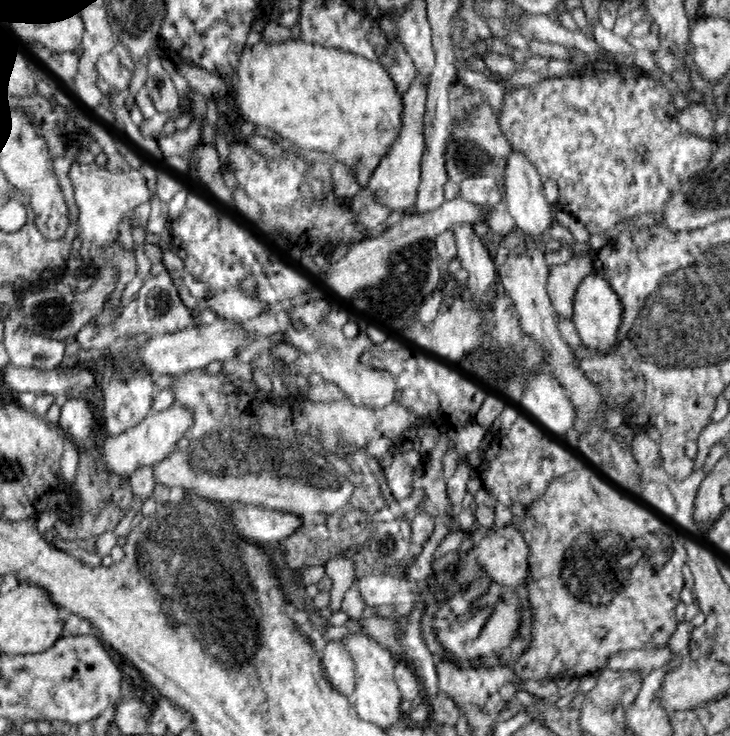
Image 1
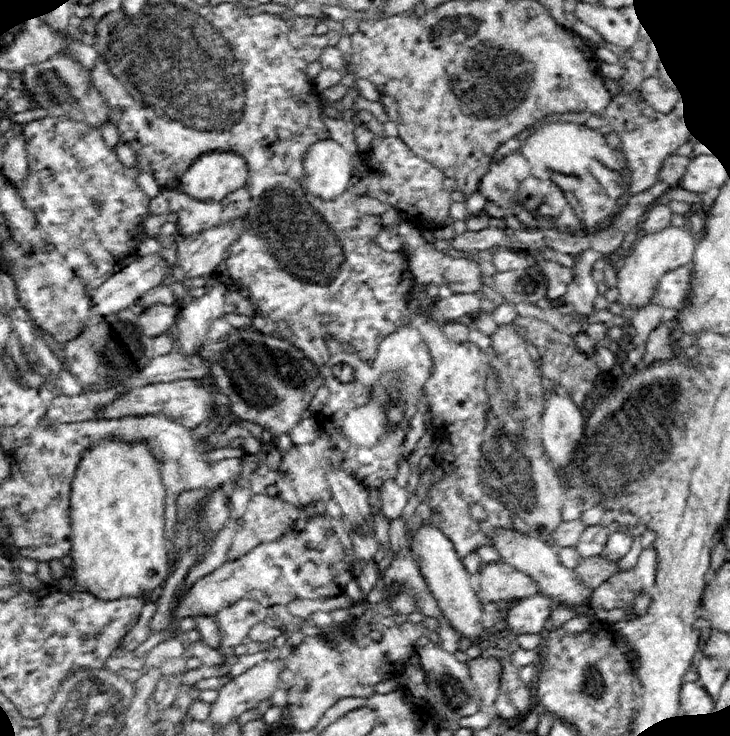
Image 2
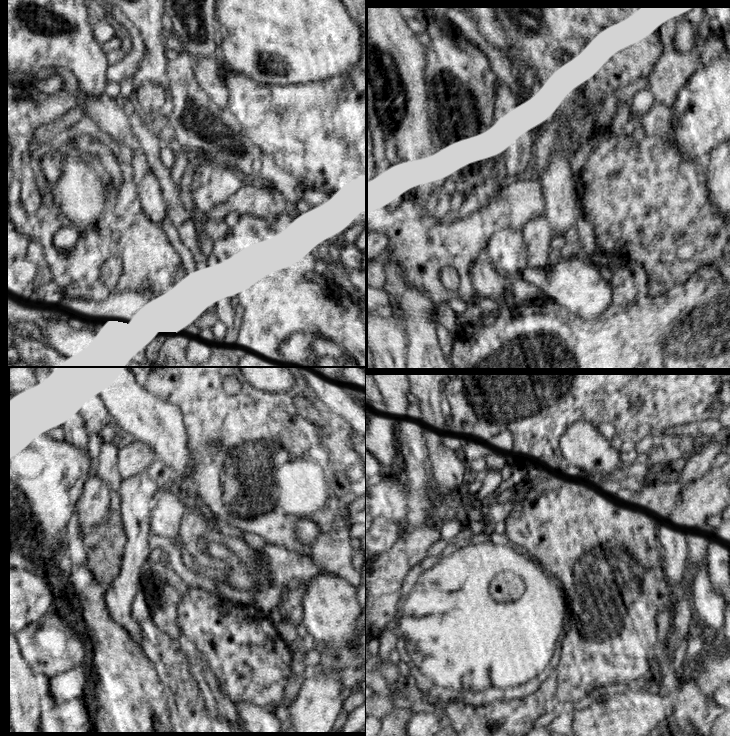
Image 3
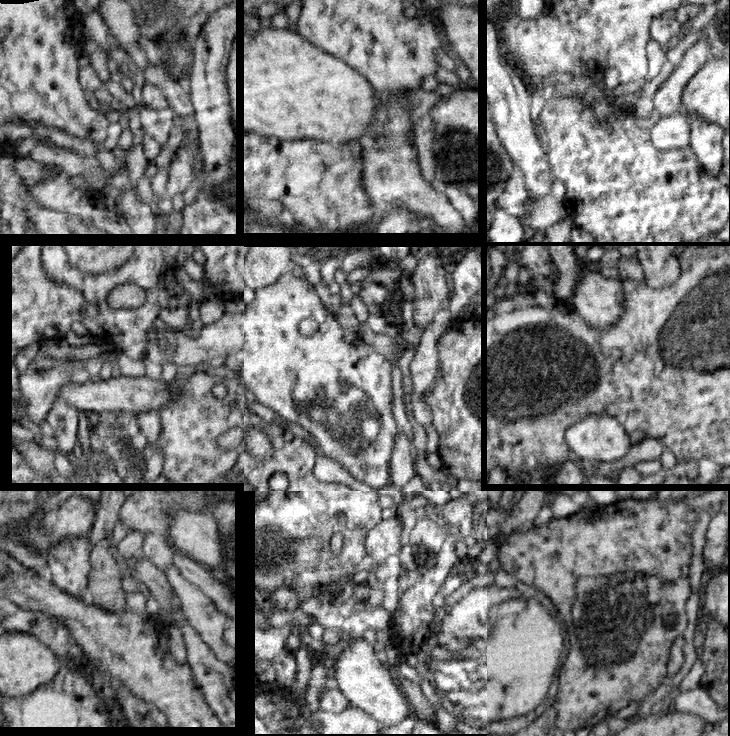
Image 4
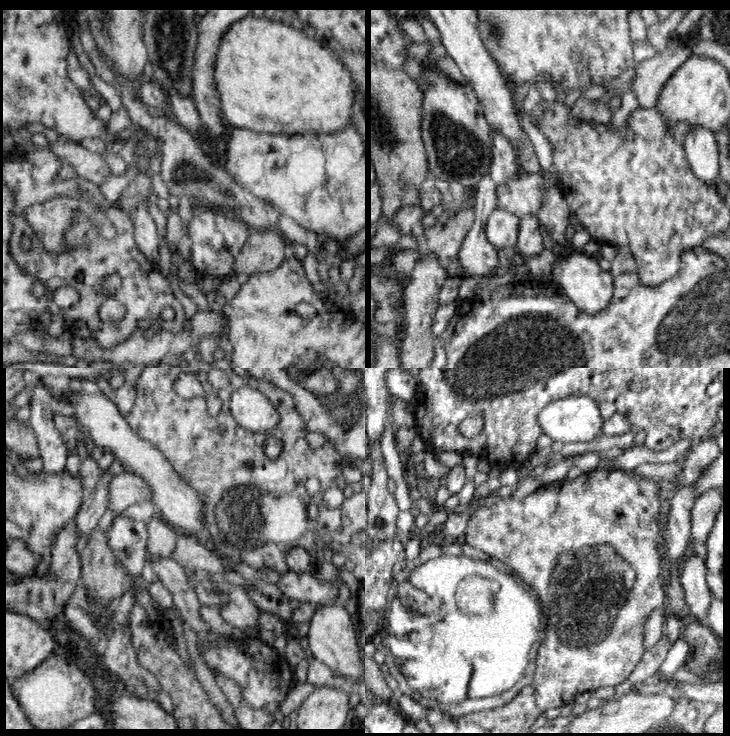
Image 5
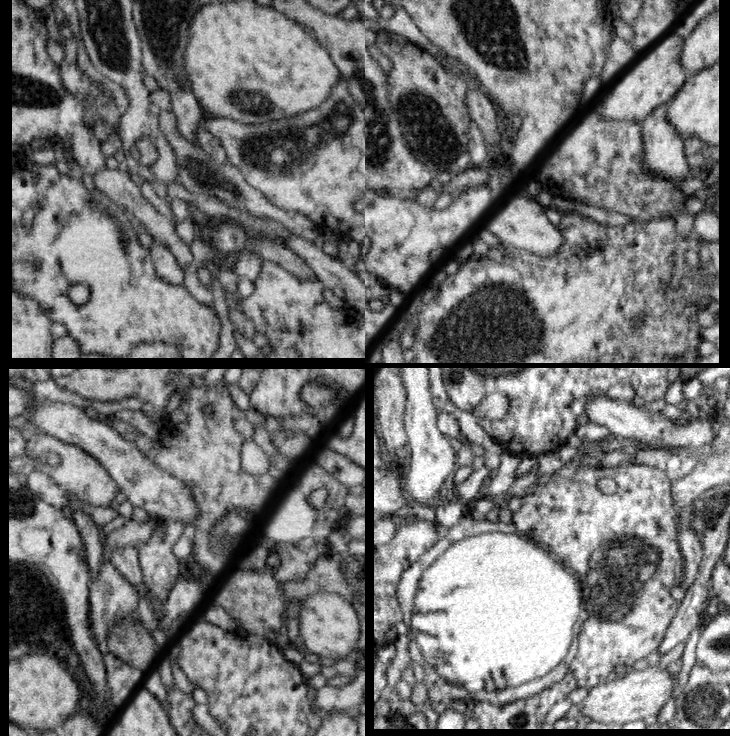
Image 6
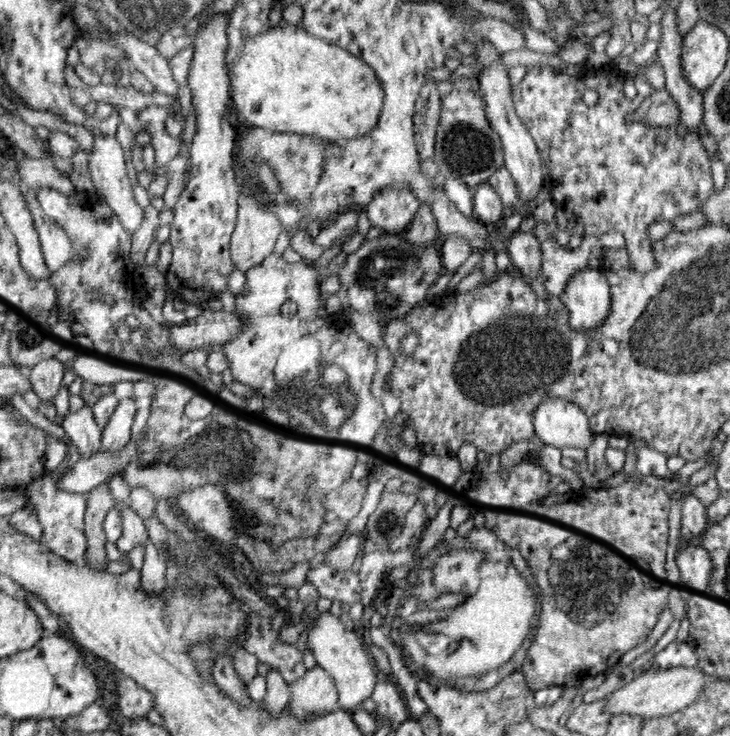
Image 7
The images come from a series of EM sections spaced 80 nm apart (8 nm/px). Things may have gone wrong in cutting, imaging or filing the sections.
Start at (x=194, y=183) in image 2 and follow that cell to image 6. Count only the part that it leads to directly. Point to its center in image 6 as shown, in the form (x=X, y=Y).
(x=519, y=223)

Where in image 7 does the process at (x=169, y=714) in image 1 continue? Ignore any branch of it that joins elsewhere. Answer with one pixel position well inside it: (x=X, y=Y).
(x=135, y=701)

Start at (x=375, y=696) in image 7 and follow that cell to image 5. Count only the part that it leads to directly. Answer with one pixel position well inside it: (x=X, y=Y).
(x=386, y=728)

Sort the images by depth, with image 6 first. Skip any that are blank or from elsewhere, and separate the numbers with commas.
6, 3, 5, 4, 7, 2, 1

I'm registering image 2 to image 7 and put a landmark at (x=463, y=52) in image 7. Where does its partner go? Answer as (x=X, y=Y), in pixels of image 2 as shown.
(x=33, y=388)

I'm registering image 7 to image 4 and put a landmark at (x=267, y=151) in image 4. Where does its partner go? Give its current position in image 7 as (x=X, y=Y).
(x=266, y=147)

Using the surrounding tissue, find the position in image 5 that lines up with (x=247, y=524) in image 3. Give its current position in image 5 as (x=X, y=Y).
(x=244, y=558)

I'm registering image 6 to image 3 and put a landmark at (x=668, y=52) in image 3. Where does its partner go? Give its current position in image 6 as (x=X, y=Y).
(x=621, y=37)

